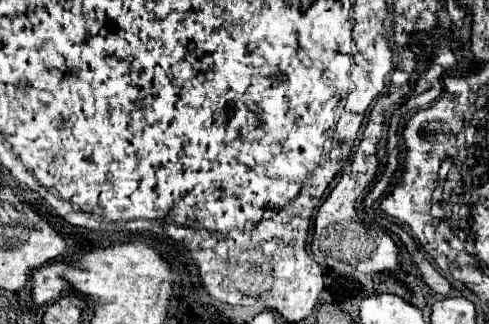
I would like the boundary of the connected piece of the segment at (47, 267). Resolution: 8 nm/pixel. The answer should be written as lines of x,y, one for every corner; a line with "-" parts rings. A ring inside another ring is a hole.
43,264
35,270
31,270
31,282
33,282
33,288
31,288
31,300
33,304
37,306
43,306
43,304
49,304
53,300
57,300
63,292
69,290
69,286
61,280
61,274
63,274
63,266
59,264

